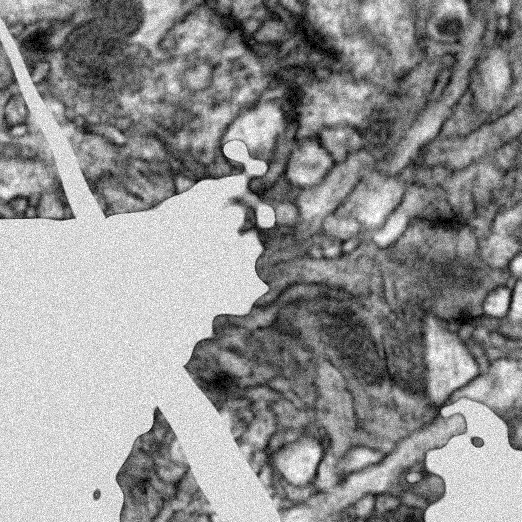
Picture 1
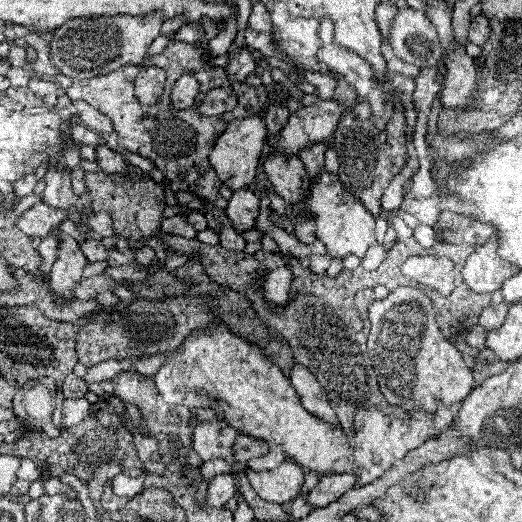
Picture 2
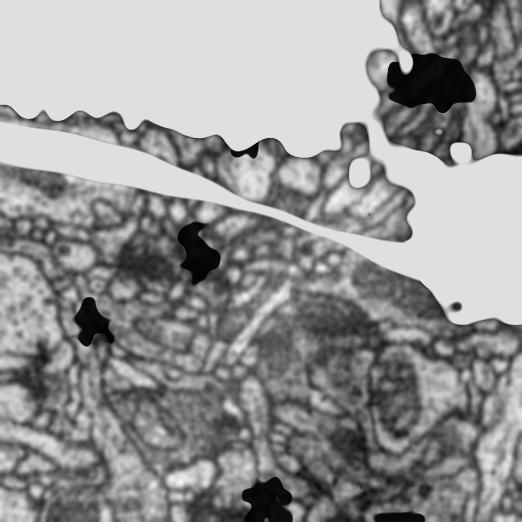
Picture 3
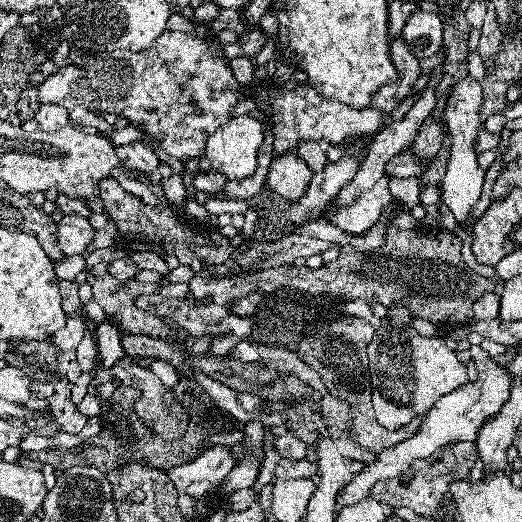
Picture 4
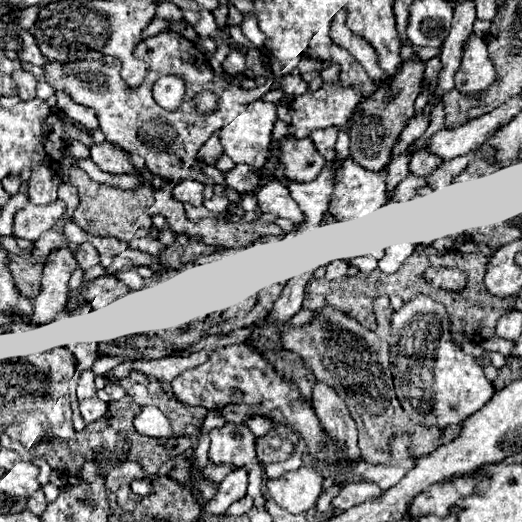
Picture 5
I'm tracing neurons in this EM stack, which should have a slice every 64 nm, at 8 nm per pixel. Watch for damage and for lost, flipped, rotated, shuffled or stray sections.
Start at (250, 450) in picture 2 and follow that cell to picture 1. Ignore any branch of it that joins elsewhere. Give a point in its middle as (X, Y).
(288, 417)

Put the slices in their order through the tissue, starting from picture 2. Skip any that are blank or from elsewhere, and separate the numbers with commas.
2, 5, 1, 4, 3

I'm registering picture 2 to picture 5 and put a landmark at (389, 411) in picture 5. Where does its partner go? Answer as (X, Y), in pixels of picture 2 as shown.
(372, 403)

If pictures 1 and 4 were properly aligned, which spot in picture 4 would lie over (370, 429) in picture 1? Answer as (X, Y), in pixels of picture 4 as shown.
(348, 439)

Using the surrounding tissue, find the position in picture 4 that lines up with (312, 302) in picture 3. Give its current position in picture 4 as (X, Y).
(310, 290)

